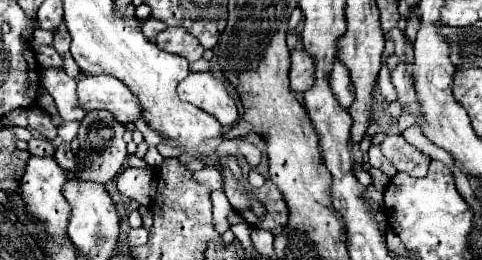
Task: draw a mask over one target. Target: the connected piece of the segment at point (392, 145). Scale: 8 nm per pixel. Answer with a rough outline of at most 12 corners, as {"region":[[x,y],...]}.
{"region":[[386,135],[384,157],[412,177],[428,173],[430,157],[402,135]]}

